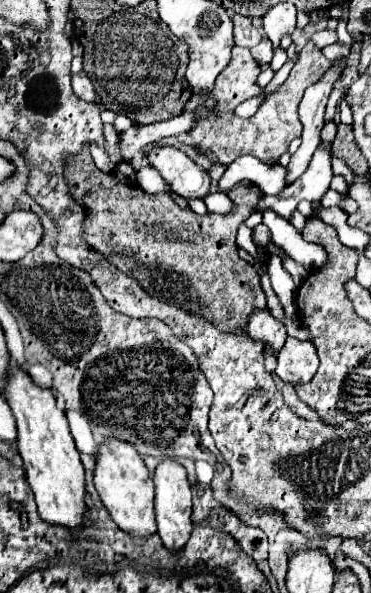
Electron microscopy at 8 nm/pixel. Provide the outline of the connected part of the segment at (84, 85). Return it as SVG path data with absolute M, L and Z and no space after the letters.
M84 72L82 74L72 74L72 88L82 100L100 104L100 98L96 96L96 92L94 92L94 88L92 88L92 84L90 84L90 80L88 80L88 76Z

